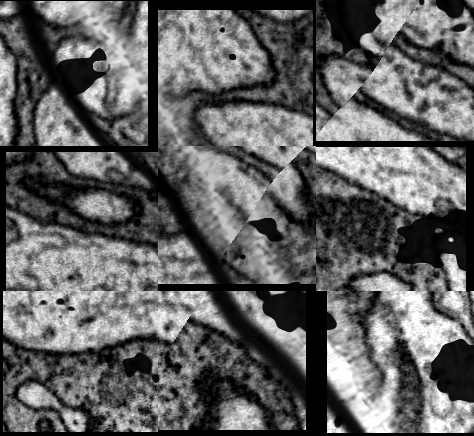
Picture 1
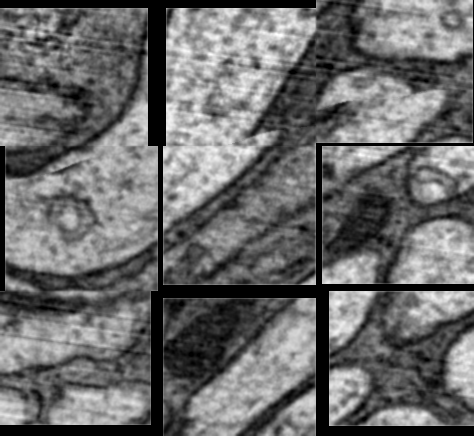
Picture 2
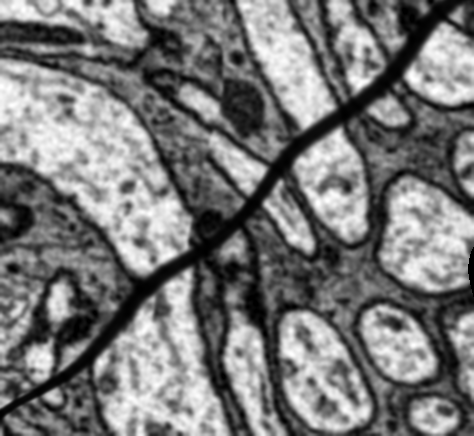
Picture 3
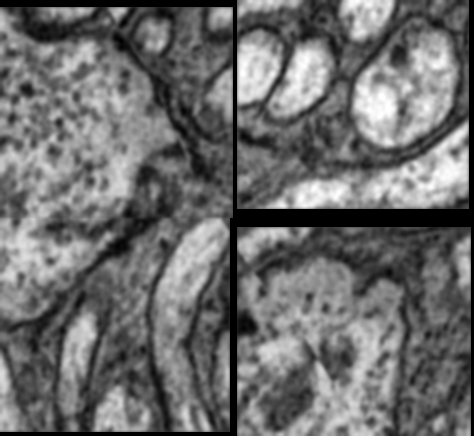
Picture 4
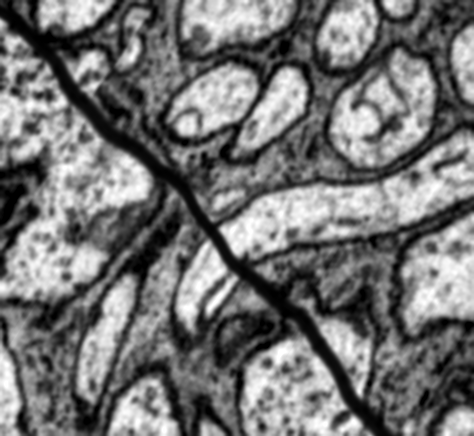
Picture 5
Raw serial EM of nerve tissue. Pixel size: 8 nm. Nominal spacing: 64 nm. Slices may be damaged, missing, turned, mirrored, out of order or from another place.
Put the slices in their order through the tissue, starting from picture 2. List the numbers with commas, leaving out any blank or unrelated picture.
2, 1, 3, 5, 4

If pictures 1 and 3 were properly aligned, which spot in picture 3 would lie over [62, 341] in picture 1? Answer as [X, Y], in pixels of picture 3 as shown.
[100, 368]

